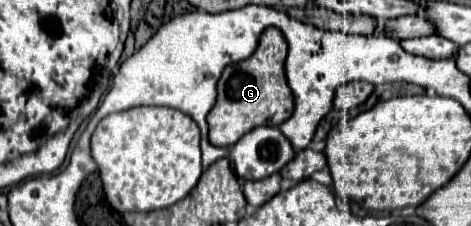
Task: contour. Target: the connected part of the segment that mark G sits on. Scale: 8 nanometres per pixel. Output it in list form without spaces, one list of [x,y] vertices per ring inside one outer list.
[[[266,28],[260,36],[256,52],[224,68],[222,78],[218,80],[218,100],[208,114],[210,142],[214,146],[234,146],[248,130],[256,126],[280,126],[294,112],[294,96],[286,82],[286,54],[288,42],[278,28]]]

